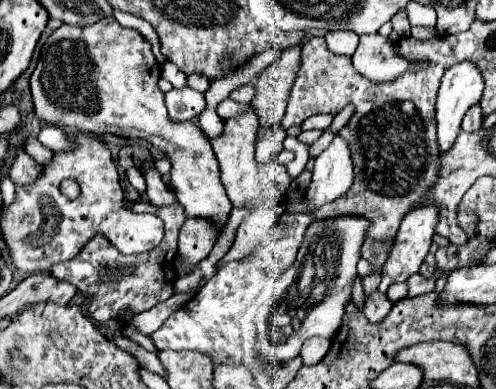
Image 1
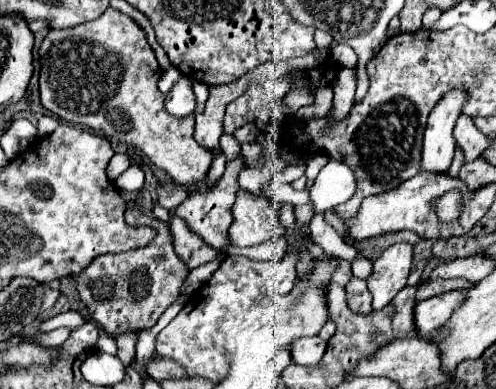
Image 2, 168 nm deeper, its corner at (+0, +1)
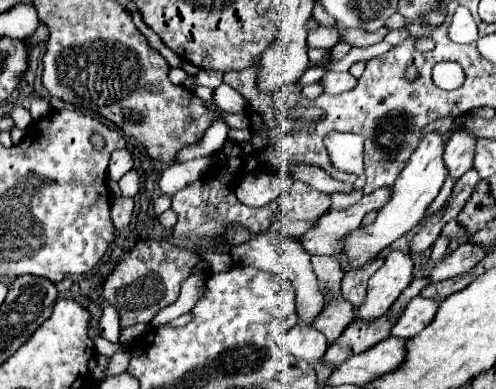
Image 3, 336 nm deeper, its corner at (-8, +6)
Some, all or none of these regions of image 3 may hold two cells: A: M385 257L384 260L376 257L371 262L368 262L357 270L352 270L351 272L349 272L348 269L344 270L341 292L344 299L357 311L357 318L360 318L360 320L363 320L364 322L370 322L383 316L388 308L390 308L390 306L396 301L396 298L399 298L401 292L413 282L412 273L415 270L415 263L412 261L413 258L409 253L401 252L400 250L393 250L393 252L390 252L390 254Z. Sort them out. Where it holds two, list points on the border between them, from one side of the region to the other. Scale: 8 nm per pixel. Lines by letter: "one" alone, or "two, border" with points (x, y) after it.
A: two, border (384, 260), (382, 265), (367, 280), (365, 298), (355, 309)

